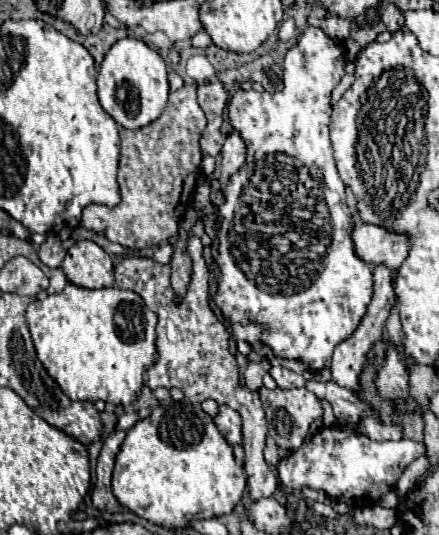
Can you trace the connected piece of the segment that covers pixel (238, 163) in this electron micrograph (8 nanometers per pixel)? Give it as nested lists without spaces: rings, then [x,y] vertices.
[[[234,131],[226,137],[222,155],[220,155],[220,175],[222,179],[230,179],[246,161],[246,141]]]

